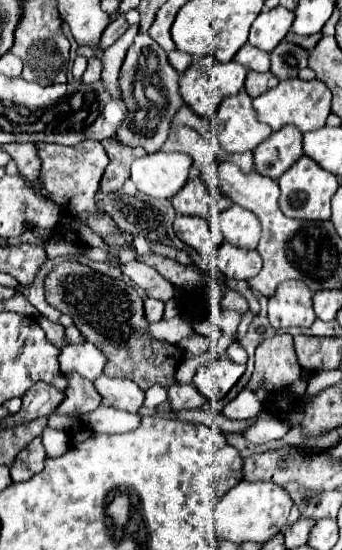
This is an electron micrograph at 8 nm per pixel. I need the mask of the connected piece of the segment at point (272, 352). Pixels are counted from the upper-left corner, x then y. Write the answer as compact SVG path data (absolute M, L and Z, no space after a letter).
M290 333L274 335L264 339L256 347L256 369L248 383L248 389L266 387L270 391L284 389L286 385L300 379L302 369L294 355L294 337Z

